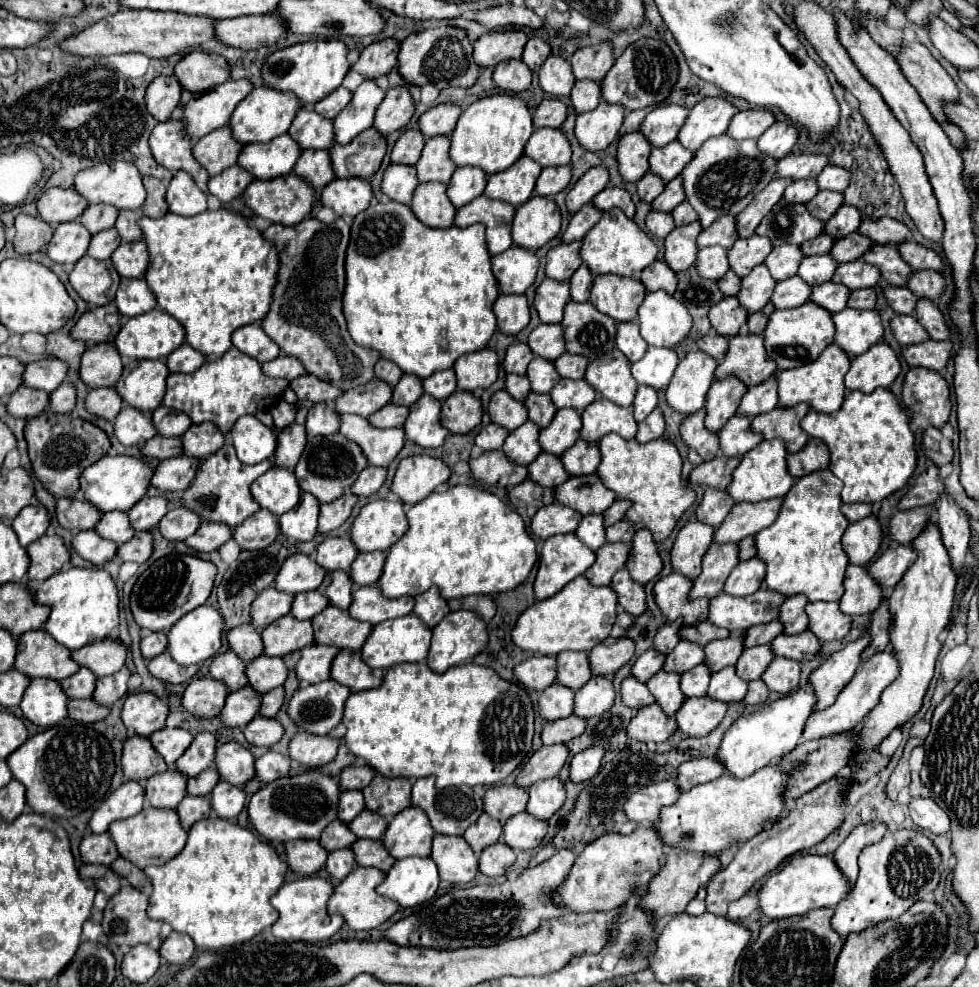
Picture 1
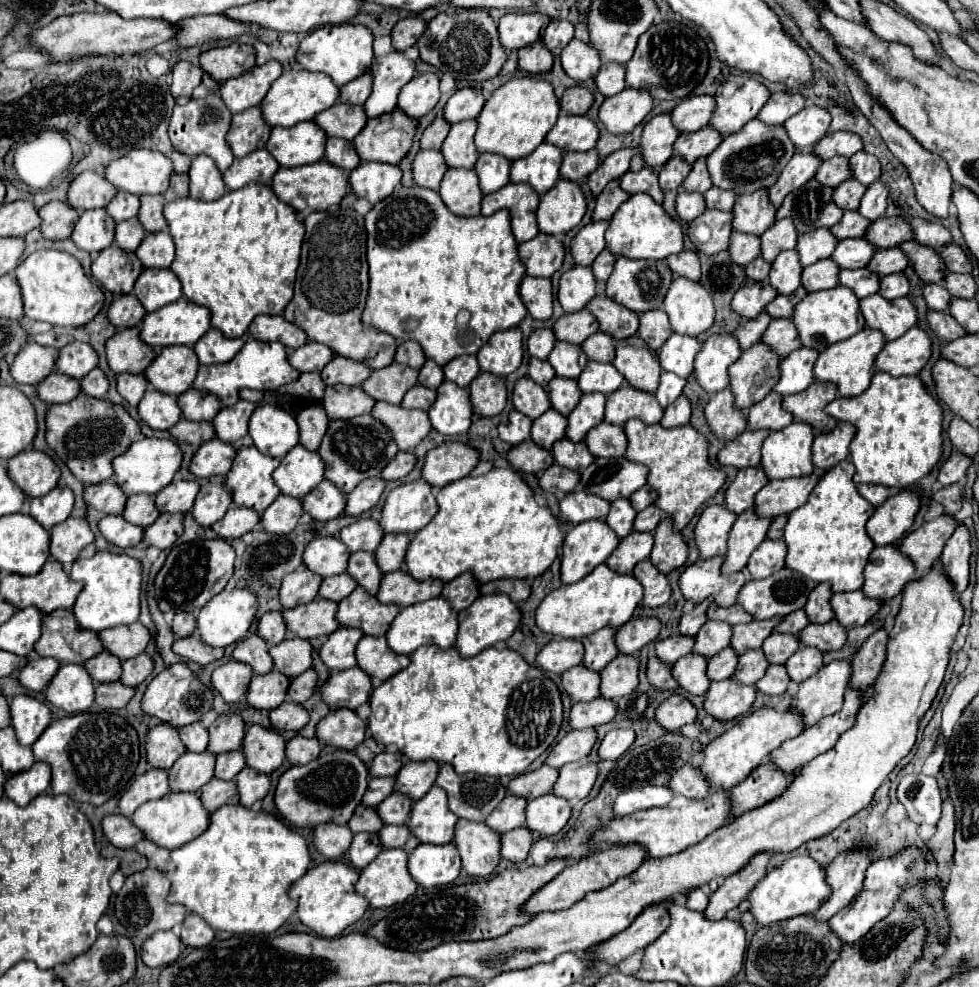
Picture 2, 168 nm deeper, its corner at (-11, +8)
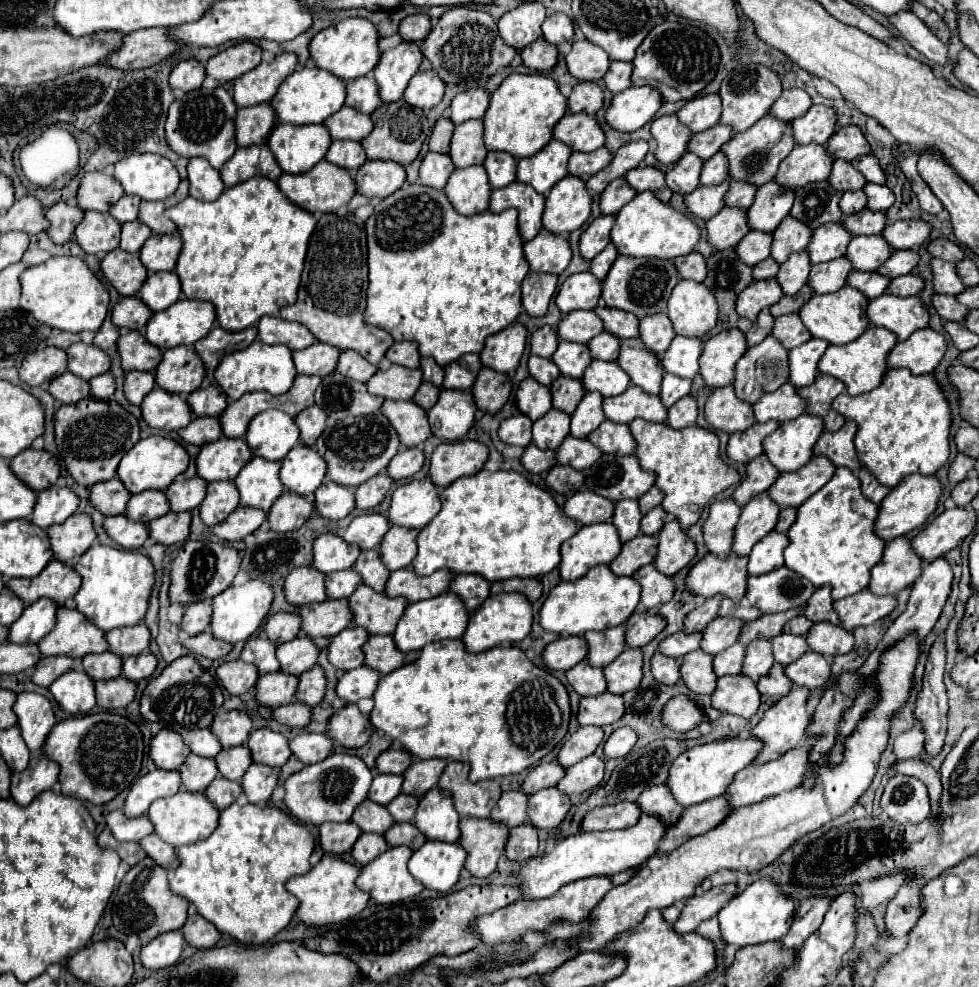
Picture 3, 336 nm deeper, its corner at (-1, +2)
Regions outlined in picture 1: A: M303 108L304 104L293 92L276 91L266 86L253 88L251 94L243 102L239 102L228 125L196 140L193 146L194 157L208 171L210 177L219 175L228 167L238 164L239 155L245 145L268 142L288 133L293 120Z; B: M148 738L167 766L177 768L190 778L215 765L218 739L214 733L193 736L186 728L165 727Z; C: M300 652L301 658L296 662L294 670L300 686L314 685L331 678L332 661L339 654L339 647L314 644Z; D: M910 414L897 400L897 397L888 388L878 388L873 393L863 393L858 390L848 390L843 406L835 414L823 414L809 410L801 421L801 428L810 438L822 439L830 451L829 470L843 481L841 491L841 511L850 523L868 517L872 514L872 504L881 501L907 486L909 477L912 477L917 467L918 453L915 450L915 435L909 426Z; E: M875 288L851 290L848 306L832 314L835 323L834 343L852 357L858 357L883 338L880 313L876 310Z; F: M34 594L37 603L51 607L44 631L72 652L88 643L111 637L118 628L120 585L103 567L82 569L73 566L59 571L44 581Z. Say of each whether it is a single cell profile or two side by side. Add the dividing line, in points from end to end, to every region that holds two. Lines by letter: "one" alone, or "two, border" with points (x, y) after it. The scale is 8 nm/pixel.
A: two, border (229, 124), (233, 137), (243, 146)
B: two, border (194, 736), (187, 750), (173, 766)
C: one
D: two, border (842, 503), (868, 502), (871, 504)
E: two, border (848, 307), (862, 309), (875, 310)
F: one

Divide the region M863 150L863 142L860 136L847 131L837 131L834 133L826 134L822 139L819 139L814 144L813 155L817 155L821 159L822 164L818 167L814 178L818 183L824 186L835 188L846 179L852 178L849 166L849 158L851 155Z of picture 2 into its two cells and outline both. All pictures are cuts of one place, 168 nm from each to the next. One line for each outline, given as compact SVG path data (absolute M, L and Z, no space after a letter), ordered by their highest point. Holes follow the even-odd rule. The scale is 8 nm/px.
M837 131L826 134L814 144L813 155L817 155L821 161L834 156L842 156L849 159L851 155L863 150L863 142L860 136L847 131Z
M834 156L822 161L814 178L824 186L835 188L846 179L852 178L849 166L849 159L842 156Z

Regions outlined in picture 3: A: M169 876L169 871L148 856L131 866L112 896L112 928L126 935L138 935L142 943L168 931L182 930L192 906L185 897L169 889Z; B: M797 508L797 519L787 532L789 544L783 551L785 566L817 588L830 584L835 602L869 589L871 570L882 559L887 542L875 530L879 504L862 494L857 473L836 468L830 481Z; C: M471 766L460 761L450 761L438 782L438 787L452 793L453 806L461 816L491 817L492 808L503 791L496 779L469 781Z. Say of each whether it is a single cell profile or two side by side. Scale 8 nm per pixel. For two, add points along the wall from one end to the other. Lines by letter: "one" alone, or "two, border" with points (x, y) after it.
A: one
B: one
C: one

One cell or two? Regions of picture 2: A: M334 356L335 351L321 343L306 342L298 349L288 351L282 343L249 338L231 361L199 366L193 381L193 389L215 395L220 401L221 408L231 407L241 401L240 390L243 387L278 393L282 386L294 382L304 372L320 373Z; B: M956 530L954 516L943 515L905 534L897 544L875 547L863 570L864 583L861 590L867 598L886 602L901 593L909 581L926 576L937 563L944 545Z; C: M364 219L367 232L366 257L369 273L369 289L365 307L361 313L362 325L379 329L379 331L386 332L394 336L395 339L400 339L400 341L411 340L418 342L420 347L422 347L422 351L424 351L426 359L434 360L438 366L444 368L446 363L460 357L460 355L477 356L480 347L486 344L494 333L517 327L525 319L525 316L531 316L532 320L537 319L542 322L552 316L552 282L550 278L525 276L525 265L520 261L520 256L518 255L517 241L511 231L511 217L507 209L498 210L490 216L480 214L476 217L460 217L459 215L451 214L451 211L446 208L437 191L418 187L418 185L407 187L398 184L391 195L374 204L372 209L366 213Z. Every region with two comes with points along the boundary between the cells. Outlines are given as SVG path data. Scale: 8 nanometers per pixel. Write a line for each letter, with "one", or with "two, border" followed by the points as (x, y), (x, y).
A: two, border (289, 351), (287, 361), (301, 373)
B: two, border (897, 544), (897, 548), (911, 561), (914, 574), (917, 577)
C: two, border (524, 275), (518, 285), (518, 293), (527, 315)

